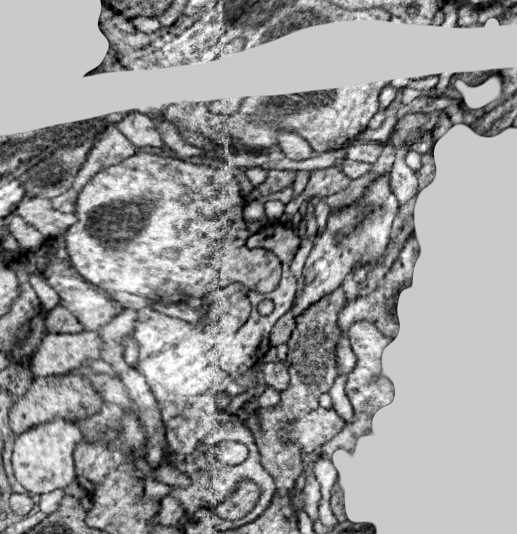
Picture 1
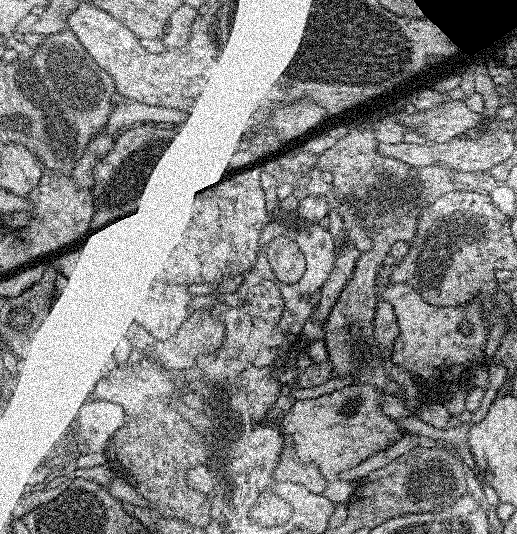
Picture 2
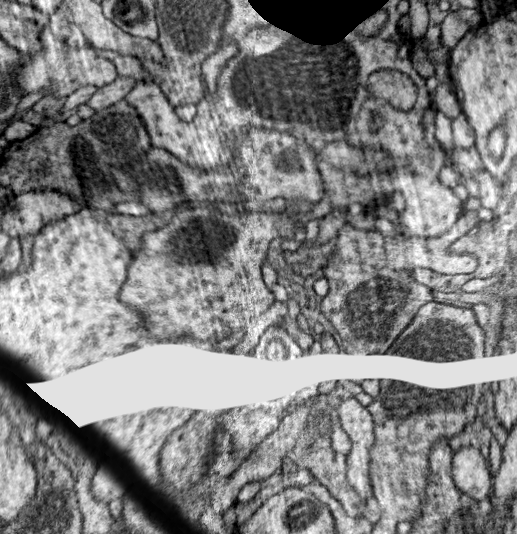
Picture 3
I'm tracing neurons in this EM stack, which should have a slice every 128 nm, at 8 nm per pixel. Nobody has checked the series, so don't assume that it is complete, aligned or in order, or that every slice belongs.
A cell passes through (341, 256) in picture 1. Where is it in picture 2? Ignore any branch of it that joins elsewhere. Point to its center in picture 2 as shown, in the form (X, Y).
(345, 262)

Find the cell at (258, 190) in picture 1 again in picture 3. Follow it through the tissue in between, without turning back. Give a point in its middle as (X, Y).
(306, 261)

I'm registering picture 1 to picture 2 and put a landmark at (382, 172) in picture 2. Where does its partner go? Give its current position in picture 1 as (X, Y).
(356, 191)

